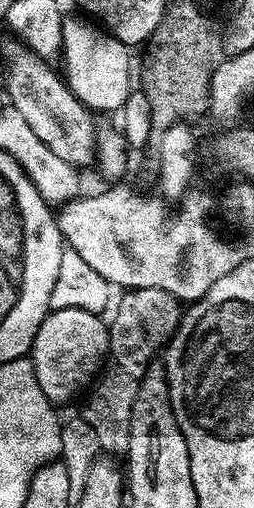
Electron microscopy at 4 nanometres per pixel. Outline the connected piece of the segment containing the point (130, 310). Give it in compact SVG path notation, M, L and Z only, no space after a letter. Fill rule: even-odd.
M131 288L117 297L114 317L109 318L109 355L114 356L117 371L141 378L146 369L155 363L154 355L169 344L178 328L184 311L183 305L164 290L155 288ZM118 304L118 309L117 308Z

